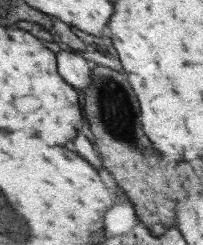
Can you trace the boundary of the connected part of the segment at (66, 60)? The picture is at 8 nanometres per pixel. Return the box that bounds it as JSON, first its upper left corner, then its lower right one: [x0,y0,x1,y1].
[54,50,90,90]

